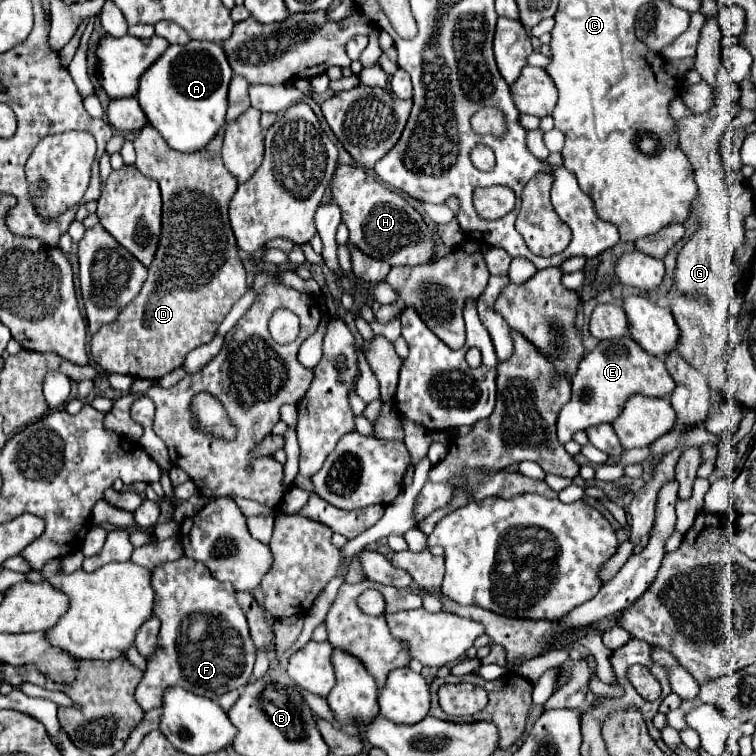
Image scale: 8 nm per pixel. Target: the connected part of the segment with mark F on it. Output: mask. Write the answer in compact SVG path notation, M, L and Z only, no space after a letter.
M180 557L174 563L164 563L152 573L152 587L156 591L156 615L162 621L160 635L158 635L158 649L148 659L148 669L142 681L136 687L136 701L144 711L162 705L162 693L170 687L182 687L202 697L216 699L232 689L240 689L248 683L254 667L256 647L248 633L246 617L236 605L236 591L230 583L222 583L214 579L206 565L192 561L188 557Z

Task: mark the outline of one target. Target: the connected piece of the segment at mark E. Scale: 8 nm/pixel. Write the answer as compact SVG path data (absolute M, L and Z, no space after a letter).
M632 337L600 341L594 351L586 353L580 361L580 369L572 379L572 399L562 407L558 417L558 439L566 443L572 439L576 431L612 423L624 409L624 403L630 395L646 395L646 397L670 397L674 389L674 381L666 371L666 365L636 345Z

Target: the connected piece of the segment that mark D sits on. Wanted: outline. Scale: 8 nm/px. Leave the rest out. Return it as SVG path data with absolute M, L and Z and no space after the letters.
M154 127L142 129L134 141L138 171L158 181L160 185L164 201L164 213L162 213L164 229L160 237L160 247L156 251L152 267L148 269L148 279L136 301L132 301L132 305L128 305L114 323L104 325L96 335L92 335L90 353L104 373L122 373L138 379L160 379L166 373L178 369L184 363L188 351L214 339L220 323L224 321L232 305L248 289L244 265L238 257L236 239L228 221L228 203L238 185L236 179L224 167L220 157L222 133L224 127L202 153L180 153L170 149Z

